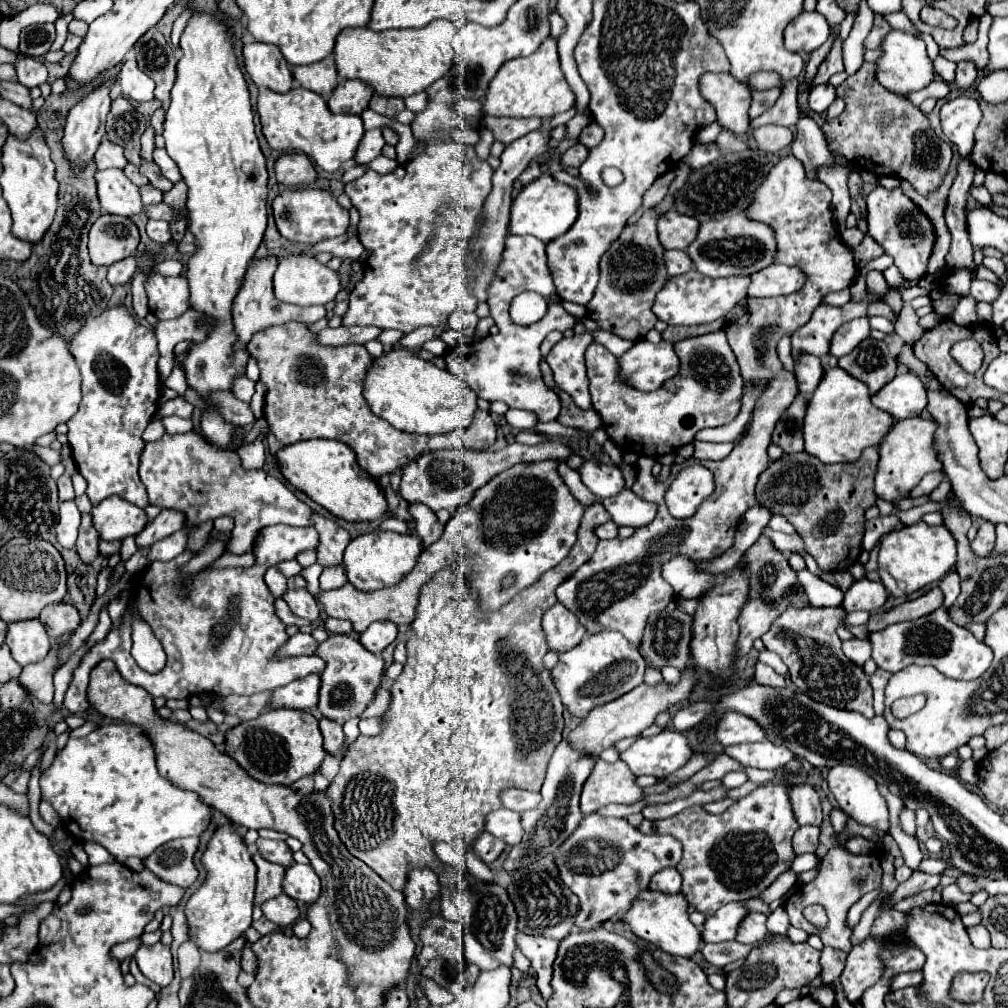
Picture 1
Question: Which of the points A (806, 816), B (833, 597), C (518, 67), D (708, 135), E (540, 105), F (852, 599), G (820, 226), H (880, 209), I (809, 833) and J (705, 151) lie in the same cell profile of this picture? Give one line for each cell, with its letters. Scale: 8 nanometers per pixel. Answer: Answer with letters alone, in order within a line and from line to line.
A
B
C E
D
F
G
H
I
J

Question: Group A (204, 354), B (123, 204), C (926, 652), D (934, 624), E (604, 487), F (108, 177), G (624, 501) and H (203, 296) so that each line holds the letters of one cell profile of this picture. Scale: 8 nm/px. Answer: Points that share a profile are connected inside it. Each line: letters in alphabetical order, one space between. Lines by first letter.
A H
B F
C D
E
G

